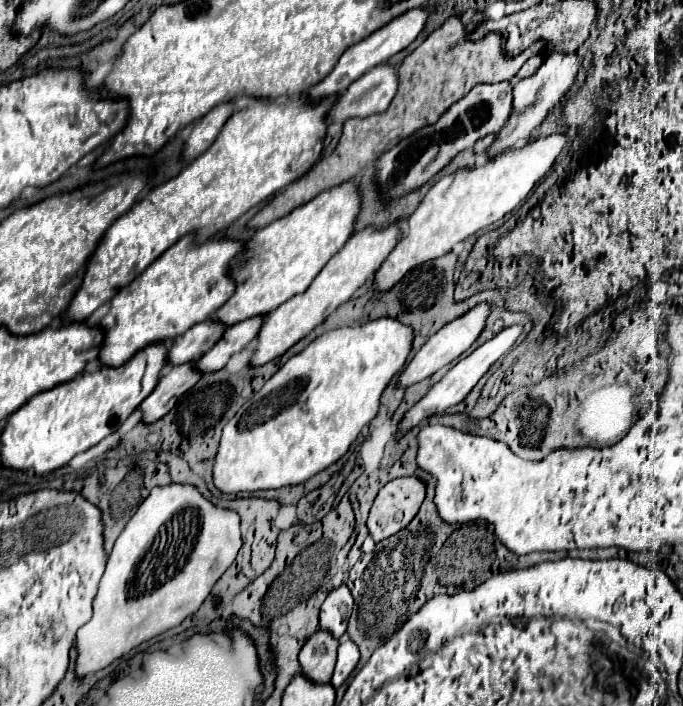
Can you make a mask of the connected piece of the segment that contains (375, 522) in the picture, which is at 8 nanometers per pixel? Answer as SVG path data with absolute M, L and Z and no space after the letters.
M396 478L376 496L368 518L368 530L374 542L400 532L420 510L426 496L426 484L416 478Z

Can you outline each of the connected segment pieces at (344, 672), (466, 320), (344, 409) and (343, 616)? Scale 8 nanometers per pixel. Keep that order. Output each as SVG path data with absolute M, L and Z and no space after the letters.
M348 638L340 640L340 646L338 646L338 662L336 662L336 668L334 668L334 674L332 674L332 680L330 684L334 688L338 688L350 674L352 670L356 668L360 660L360 650L356 648L356 644Z
M478 304L476 308L472 308L470 312L466 312L464 316L460 316L460 318L452 320L450 324L446 324L444 328L440 328L440 330L416 352L416 356L410 360L410 364L402 370L402 374L400 374L398 382L396 382L396 386L398 386L398 388L408 388L408 386L412 386L412 384L418 384L418 382L430 378L434 372L438 372L438 370L444 368L446 364L450 364L452 360L460 358L460 354L464 354L464 352L474 344L474 340L480 336L480 332L484 330L488 312L490 312L490 306L488 306L488 304Z
M380 318L362 326L338 328L316 338L300 354L292 356L224 426L214 456L212 480L224 494L256 492L294 486L310 480L346 454L360 430L376 416L380 396L388 382L404 368L412 348L412 328L392 318Z
M346 586L332 588L320 608L320 628L332 632L332 636L342 636L352 612L352 594Z

